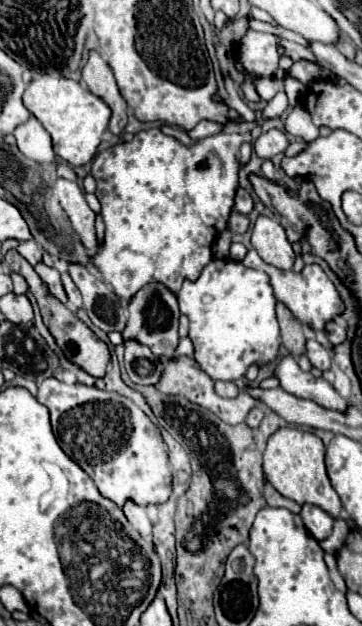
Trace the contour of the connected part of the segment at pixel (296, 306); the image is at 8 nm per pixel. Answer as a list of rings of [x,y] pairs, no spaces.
[[[249,249],[245,259],[243,259],[243,265],[245,267],[253,267],[253,269],[261,269],[269,275],[269,283],[275,291],[275,297],[277,301],[285,303],[289,307],[289,311],[305,325],[309,325],[311,329],[323,329],[325,323],[329,319],[333,319],[337,313],[343,311],[343,303],[339,299],[339,293],[335,289],[335,285],[329,281],[329,277],[323,273],[323,269],[319,265],[305,265],[301,273],[295,273],[295,271],[281,271],[273,265],[267,265],[255,249]]]

